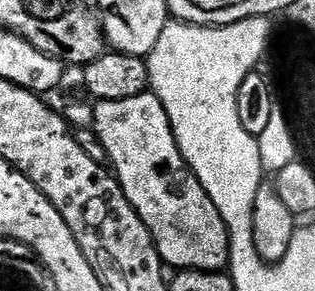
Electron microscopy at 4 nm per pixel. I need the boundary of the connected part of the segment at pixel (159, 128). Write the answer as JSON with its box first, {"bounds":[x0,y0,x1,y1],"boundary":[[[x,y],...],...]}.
{"bounds":[91,92,229,271],"boundary":[[[146,92],[131,100],[97,102],[94,107],[91,112],[91,129],[106,150],[108,165],[117,183],[123,188],[127,200],[133,205],[143,224],[147,224],[157,250],[161,253],[162,263],[176,266],[178,271],[224,271],[229,264],[229,237],[223,216],[219,216],[219,208],[211,204],[211,196],[207,196],[199,180],[186,166],[169,123],[169,114],[160,98],[156,93]]]}

